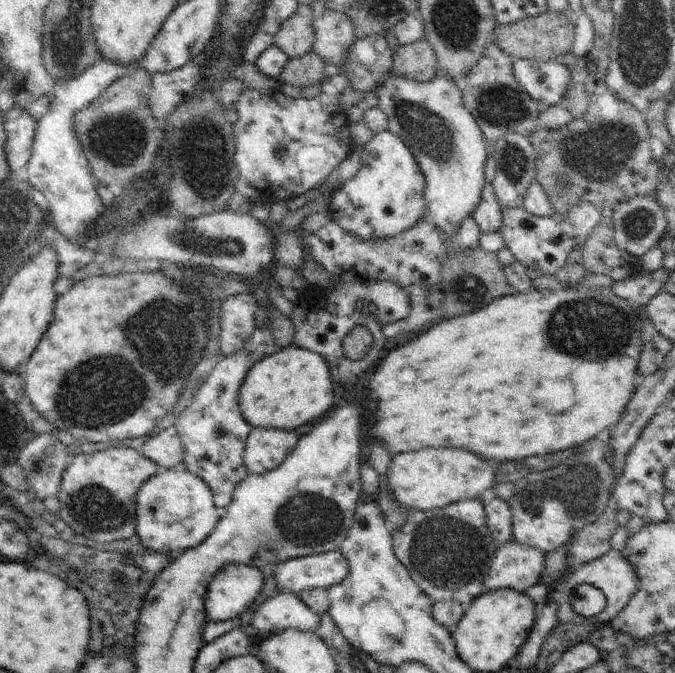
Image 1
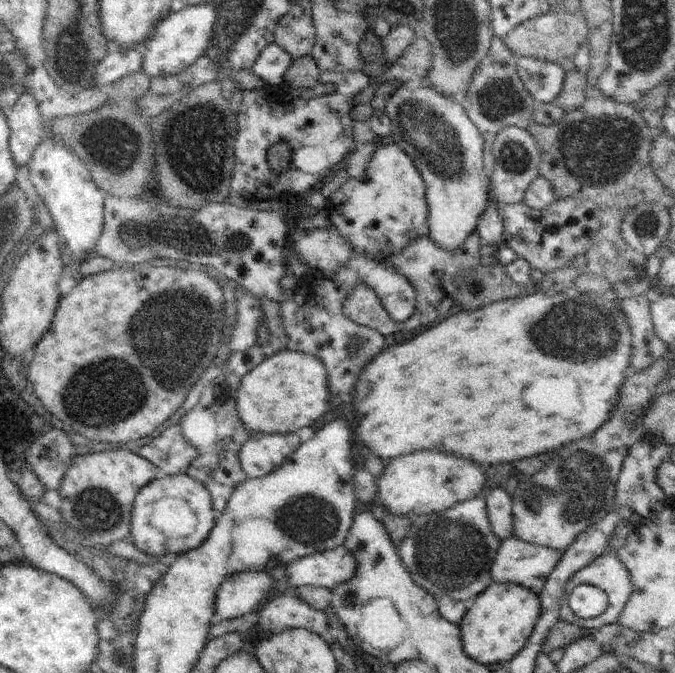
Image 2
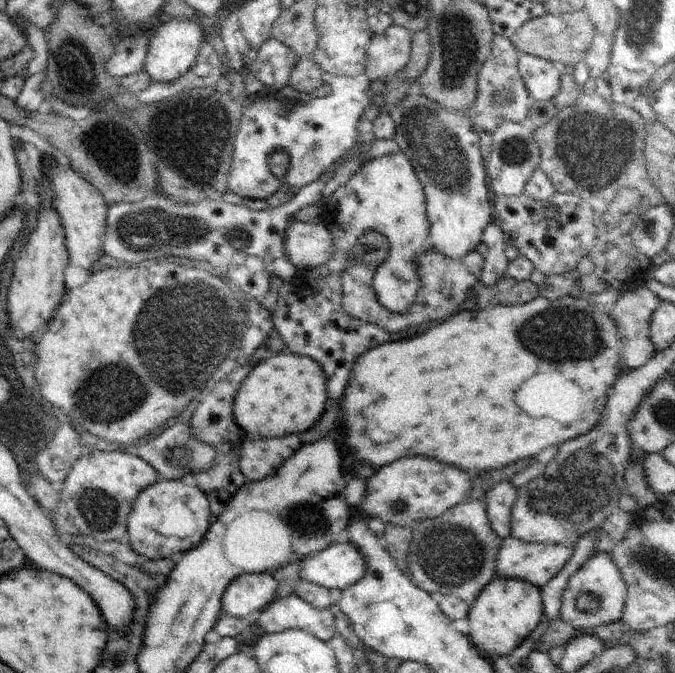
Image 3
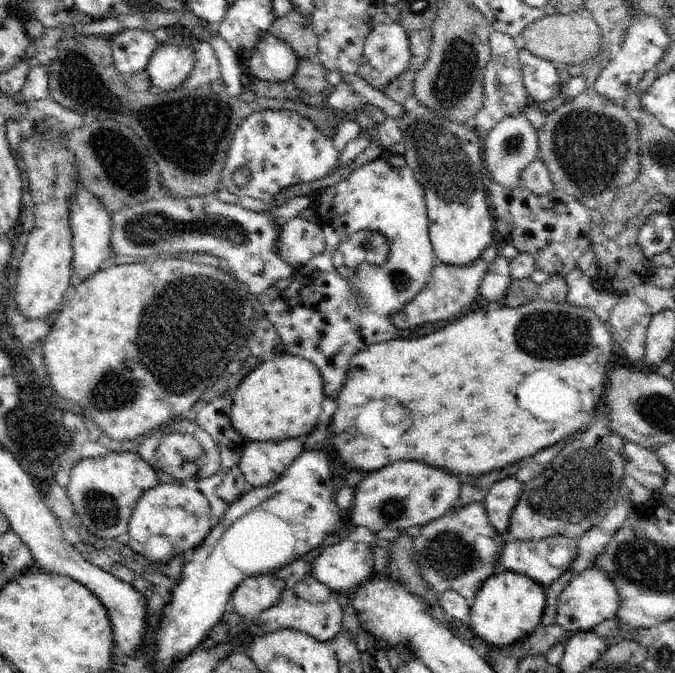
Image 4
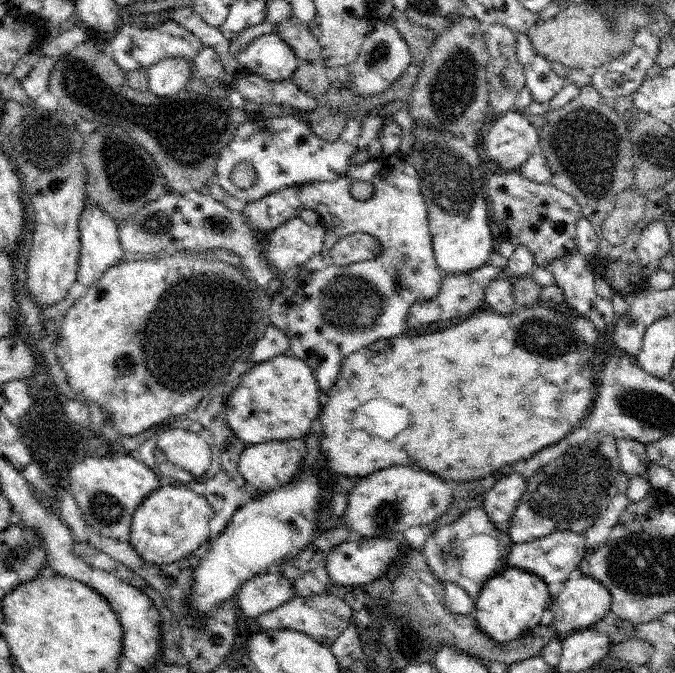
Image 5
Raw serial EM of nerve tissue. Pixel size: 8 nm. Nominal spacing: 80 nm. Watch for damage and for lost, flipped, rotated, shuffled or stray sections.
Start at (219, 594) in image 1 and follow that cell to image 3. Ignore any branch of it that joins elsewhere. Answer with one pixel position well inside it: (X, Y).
(253, 592)

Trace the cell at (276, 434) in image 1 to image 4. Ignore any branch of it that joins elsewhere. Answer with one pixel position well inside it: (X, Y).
(262, 463)

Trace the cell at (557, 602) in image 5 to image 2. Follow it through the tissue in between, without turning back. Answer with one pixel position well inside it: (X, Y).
(608, 573)

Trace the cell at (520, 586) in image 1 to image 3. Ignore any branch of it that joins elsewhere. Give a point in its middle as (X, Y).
(538, 564)

